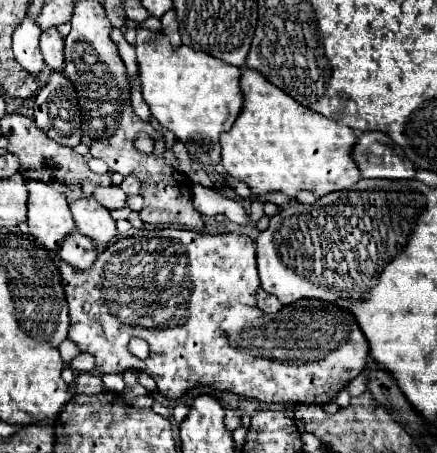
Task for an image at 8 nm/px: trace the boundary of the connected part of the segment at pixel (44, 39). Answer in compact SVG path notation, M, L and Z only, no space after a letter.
M55 27L41 33L41 53L49 69L63 69L63 37Z

